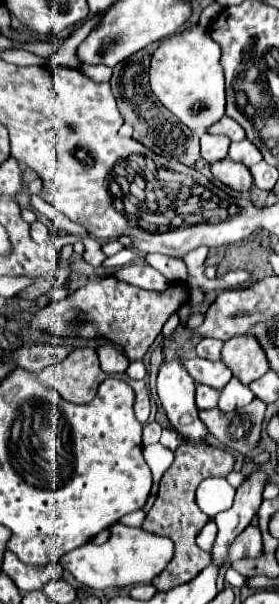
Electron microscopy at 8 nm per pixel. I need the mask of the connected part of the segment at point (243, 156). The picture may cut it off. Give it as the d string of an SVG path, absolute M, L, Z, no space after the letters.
M247 138L241 142L231 142L229 146L229 158L235 162L241 162L245 166L253 166L257 162L261 162L261 152L257 150L255 144L251 144Z

